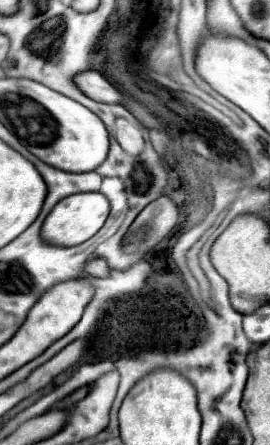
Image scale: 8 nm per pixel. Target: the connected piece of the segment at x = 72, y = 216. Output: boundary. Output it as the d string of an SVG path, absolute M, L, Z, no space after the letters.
M84 192L84 194L72 194L64 200L60 200L52 212L46 216L44 224L42 224L42 240L46 240L48 244L54 246L76 246L82 244L86 240L90 240L90 236L94 236L102 224L106 222L110 212L110 204L106 202L106 198L98 192Z

